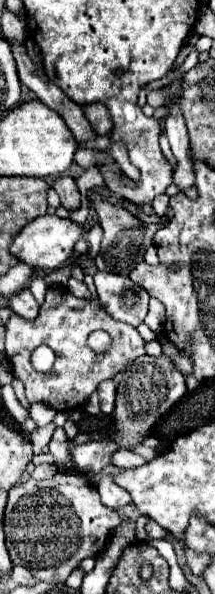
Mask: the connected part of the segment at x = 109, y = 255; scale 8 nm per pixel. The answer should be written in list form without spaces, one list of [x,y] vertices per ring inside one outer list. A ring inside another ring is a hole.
[[[93,195],[91,203],[95,205],[95,211],[99,215],[99,223],[103,227],[103,241],[101,241],[101,251],[95,257],[95,265],[101,271],[109,271],[109,273],[117,273],[117,275],[129,275],[129,271],[133,267],[137,267],[137,263],[143,261],[143,255],[147,251],[147,247],[151,247],[153,243],[153,235],[157,231],[157,225],[145,225],[141,223],[135,215],[131,215],[127,209],[119,207],[119,205],[111,205],[105,203],[101,199],[101,195]]]

